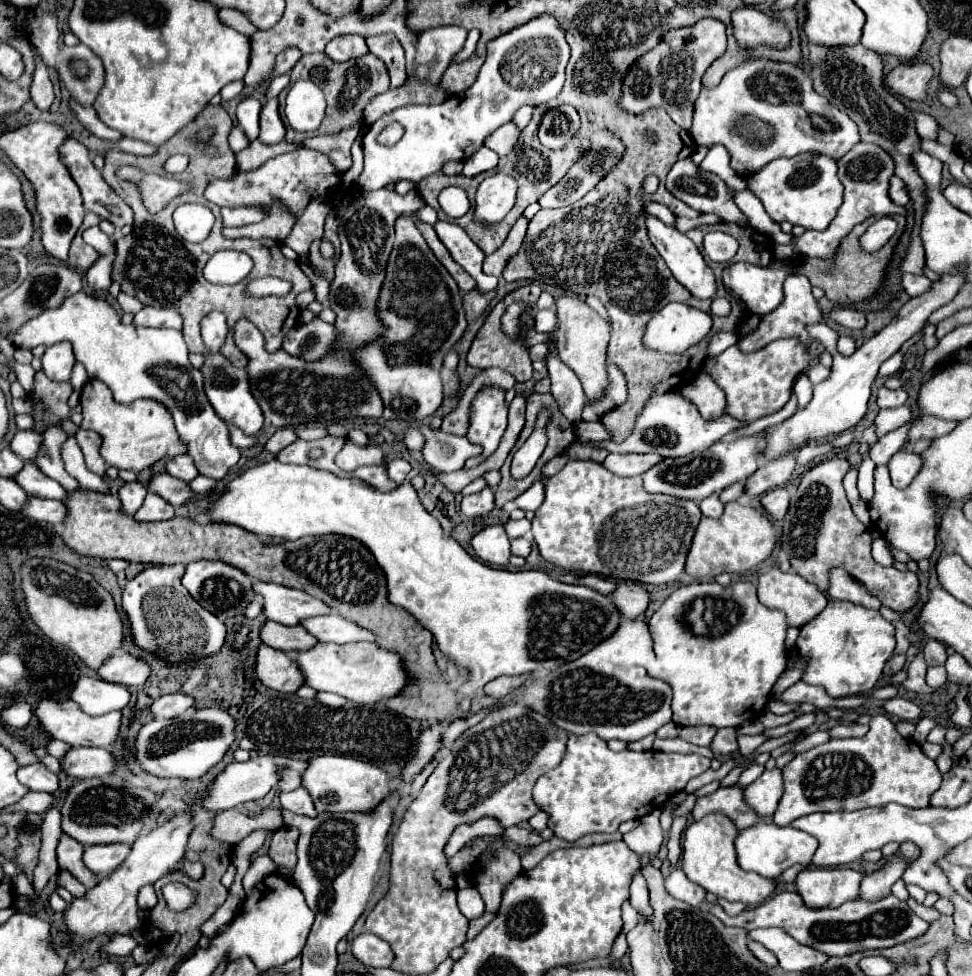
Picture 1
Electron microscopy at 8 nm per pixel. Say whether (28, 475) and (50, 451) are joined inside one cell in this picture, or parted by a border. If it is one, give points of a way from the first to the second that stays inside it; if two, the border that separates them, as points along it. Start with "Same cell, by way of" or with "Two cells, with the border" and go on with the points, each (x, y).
Two cells, with the border (31, 461), (41, 472), (59, 482), (67, 491)

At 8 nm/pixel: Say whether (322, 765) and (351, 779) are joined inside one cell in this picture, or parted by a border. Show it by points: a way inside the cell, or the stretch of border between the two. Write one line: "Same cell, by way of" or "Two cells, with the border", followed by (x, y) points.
Same cell, by way of (337, 774)

